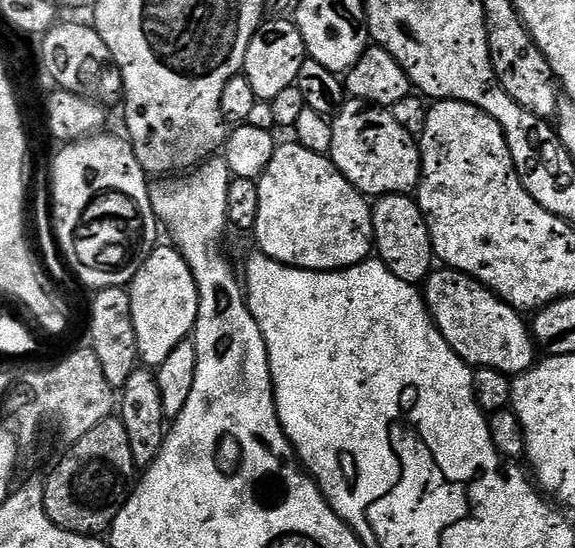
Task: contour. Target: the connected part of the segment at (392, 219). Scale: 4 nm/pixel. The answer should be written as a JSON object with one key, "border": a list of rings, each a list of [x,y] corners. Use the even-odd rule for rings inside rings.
{"border":[[[404,193],[384,195],[373,202],[370,214],[377,260],[384,262],[396,279],[404,279],[404,283],[418,285],[425,282],[435,268],[436,258],[428,223],[417,200]]]}

